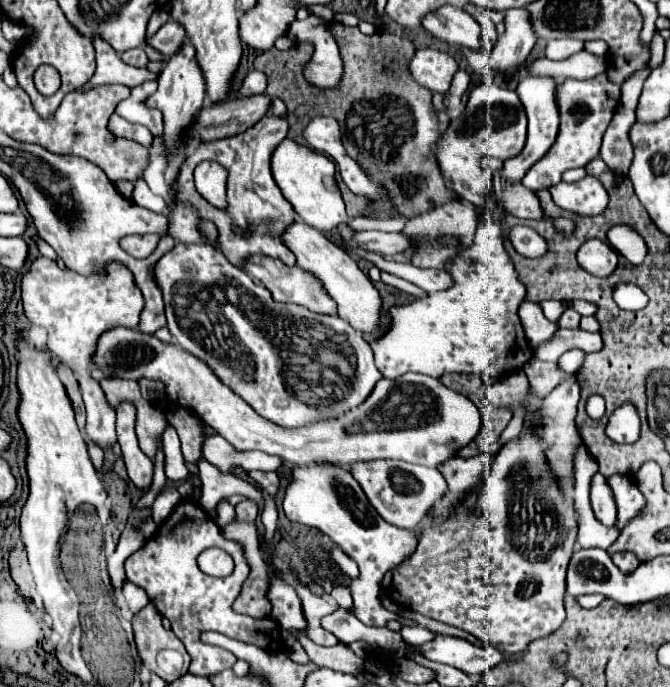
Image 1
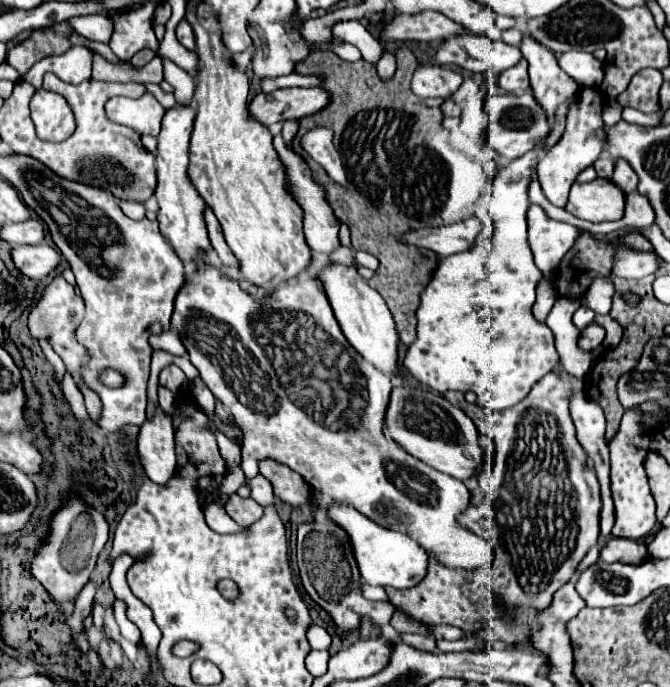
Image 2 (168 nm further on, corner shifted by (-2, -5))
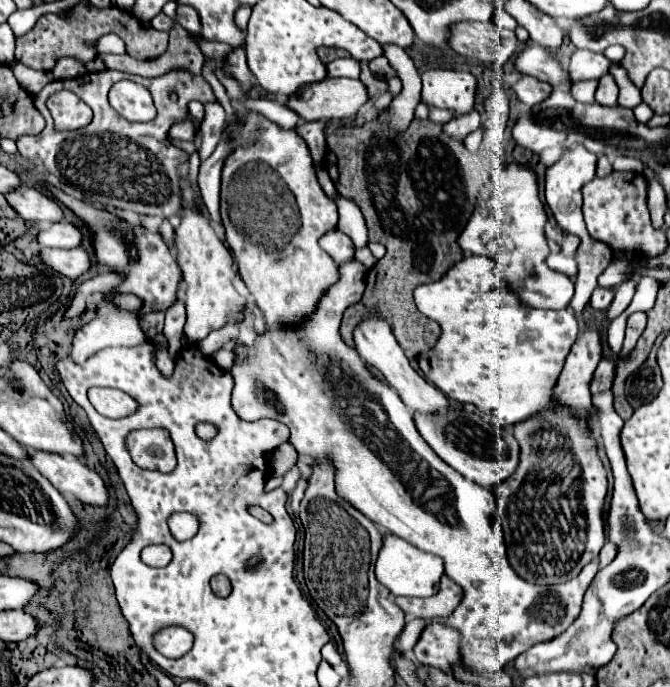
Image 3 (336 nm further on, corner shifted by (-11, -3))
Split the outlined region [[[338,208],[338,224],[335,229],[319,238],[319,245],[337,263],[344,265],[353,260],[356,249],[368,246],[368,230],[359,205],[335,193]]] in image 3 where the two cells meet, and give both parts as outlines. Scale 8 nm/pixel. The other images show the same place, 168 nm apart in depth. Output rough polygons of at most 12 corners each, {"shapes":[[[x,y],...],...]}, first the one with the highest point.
{"shapes":[[[335,193],[336,228],[356,249],[368,246],[368,230],[359,205]],[[335,228],[319,238],[319,245],[337,263],[353,260],[352,238]]]}

